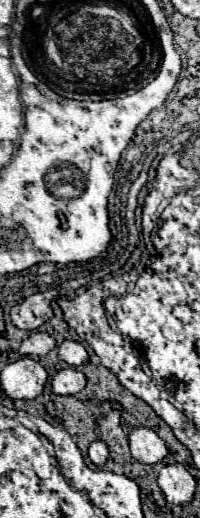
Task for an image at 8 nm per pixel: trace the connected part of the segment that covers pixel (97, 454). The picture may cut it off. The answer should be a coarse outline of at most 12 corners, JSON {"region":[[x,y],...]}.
{"region":[[105,441],[89,445],[89,459],[101,467],[109,457]]}

